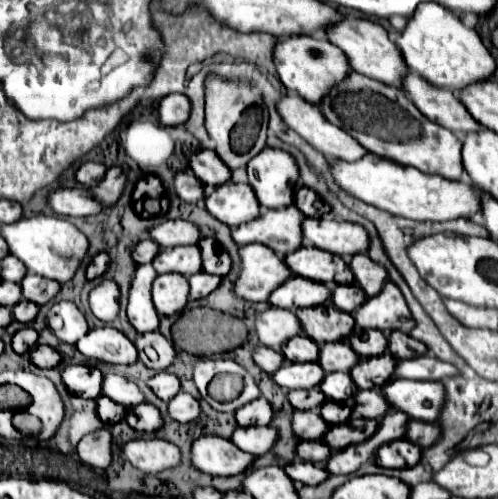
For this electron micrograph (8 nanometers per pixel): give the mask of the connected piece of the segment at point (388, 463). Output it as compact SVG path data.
M395 440L377 452L377 464L383 468L413 468L423 456L423 450L411 440Z

